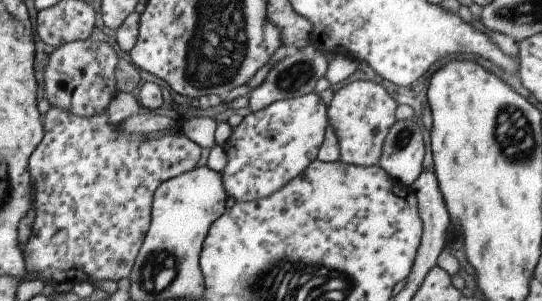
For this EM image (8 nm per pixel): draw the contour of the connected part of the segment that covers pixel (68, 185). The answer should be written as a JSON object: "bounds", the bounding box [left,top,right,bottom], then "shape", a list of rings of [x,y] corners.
{"bounds":[23,107,200,285],"shape":[[[51,107],[43,118],[41,141],[35,146],[27,162],[29,177],[34,181],[35,217],[31,226],[30,237],[27,238],[23,251],[23,255],[27,255],[27,258],[24,260],[25,268],[27,271],[39,271],[40,278],[38,280],[42,283],[51,282],[56,284],[69,282],[71,285],[75,285],[77,282],[91,281],[92,283],[93,280],[99,280],[100,283],[103,280],[119,283],[125,276],[129,275],[139,246],[142,244],[144,235],[148,230],[148,225],[150,224],[150,205],[155,188],[161,182],[167,181],[180,173],[185,173],[197,165],[200,147],[195,142],[187,139],[183,133],[165,134],[162,138],[145,140],[144,135],[141,135],[141,133],[131,134],[131,136],[126,137],[116,134],[115,128],[117,130],[117,125],[112,127],[107,125],[107,113],[90,118],[80,118],[79,116],[72,116],[68,112]]]}

